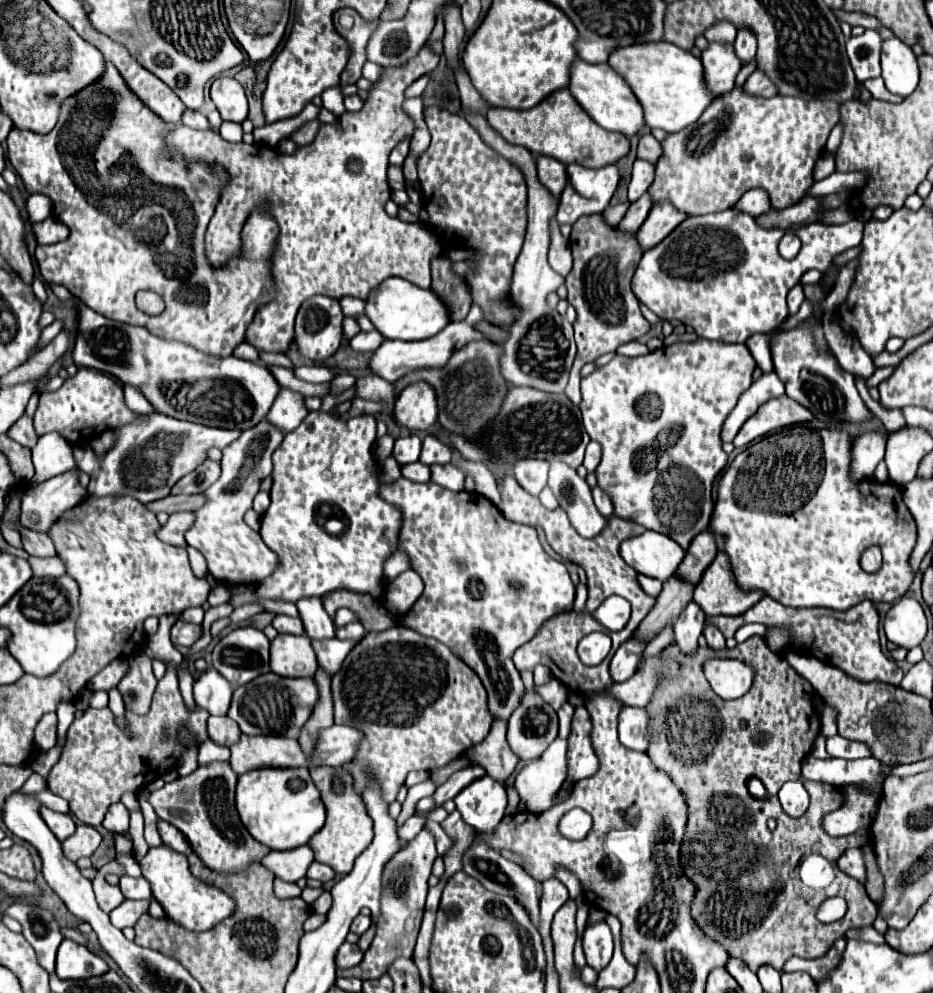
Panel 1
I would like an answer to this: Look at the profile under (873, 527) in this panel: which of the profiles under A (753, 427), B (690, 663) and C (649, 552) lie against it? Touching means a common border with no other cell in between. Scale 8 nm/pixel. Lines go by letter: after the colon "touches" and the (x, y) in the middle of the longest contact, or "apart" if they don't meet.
A: touches (775, 431)
B: touches (682, 650)
C: touches (677, 567)

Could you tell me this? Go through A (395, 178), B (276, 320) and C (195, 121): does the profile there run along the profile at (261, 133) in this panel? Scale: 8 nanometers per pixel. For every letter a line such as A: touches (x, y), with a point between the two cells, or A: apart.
A: apart
B: touches (265, 144)
C: apart

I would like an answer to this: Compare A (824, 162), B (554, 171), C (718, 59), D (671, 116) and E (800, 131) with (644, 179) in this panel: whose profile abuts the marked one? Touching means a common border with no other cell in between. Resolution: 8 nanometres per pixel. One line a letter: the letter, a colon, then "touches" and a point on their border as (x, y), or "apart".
A: apart
B: apart
C: apart
D: apart
E: touches (653, 179)

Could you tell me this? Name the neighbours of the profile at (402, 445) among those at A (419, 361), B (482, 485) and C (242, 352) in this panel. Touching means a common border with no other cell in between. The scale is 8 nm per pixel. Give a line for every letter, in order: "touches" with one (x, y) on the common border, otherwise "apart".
A: apart
B: apart
C: apart

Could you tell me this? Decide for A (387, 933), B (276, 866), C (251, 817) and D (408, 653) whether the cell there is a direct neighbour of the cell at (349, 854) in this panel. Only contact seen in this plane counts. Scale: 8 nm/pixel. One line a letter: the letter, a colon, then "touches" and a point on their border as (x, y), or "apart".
A: apart
B: touches (311, 850)
C: touches (321, 800)
D: touches (352, 781)

